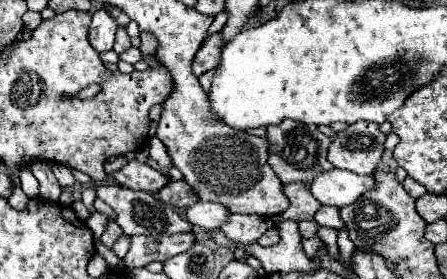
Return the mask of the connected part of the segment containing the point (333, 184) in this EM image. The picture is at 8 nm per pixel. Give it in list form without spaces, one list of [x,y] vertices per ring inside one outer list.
[[[334,168],[330,172],[320,174],[310,184],[310,192],[318,198],[320,204],[342,208],[356,202],[368,190],[374,190],[374,186],[376,180],[370,174],[358,176],[358,174],[350,174],[348,170]]]

